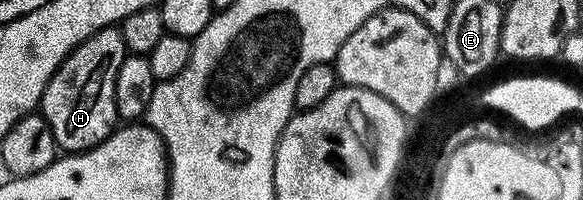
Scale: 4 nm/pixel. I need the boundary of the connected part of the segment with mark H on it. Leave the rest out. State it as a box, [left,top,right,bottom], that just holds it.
[40,26,128,153]

